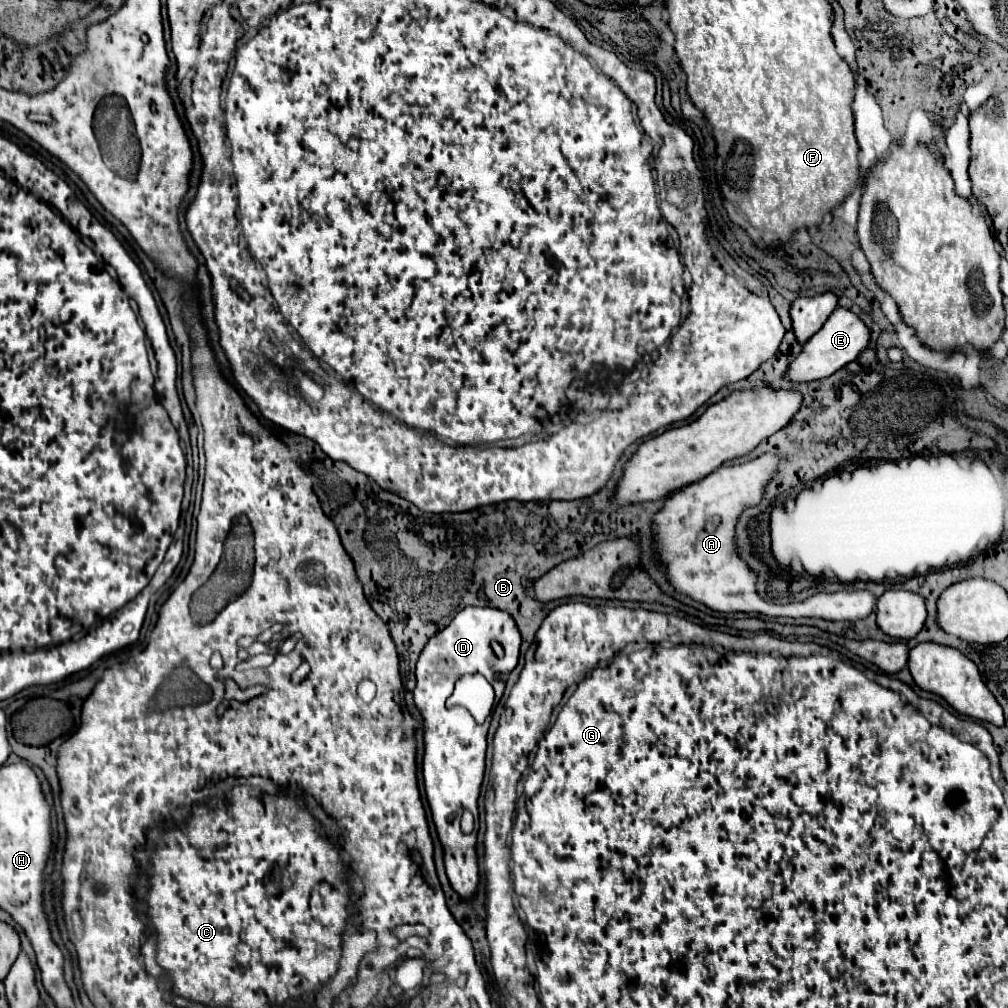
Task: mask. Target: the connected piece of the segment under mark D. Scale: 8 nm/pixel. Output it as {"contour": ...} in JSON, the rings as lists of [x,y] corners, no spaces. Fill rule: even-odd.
{"contour":[[[463,608],[453,622],[433,636],[417,662],[417,688],[415,688],[415,704],[425,718],[425,758],[423,758],[423,778],[425,792],[431,806],[433,822],[439,834],[439,842],[445,854],[447,878],[453,890],[471,900],[479,888],[479,866],[477,866],[477,831],[479,829],[478,798],[485,772],[485,748],[487,748],[487,728],[489,720],[483,724],[475,724],[469,711],[462,706],[447,708],[446,700],[453,692],[455,682],[463,674],[479,672],[483,674],[491,686],[495,688],[495,696],[501,698],[505,690],[505,682],[509,672],[517,666],[519,660],[521,636],[513,622],[513,618],[497,608]],[[463,810],[469,810],[474,817],[474,830],[465,836],[459,828]]]}

